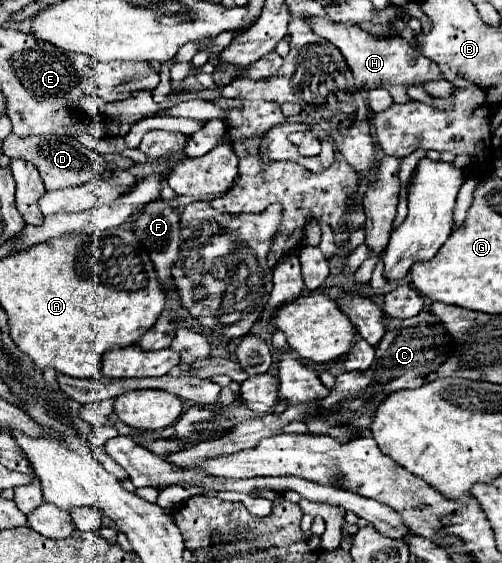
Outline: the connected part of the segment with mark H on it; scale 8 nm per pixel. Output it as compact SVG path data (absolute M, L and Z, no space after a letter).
M309 16L309 24L315 34L323 36L327 42L331 42L341 50L349 70L353 72L357 88L363 92L369 92L385 84L411 84L415 80L439 78L437 64L421 56L407 40L399 36L369 36L361 28L355 28L355 24L339 24L339 22L331 22L315 16Z

